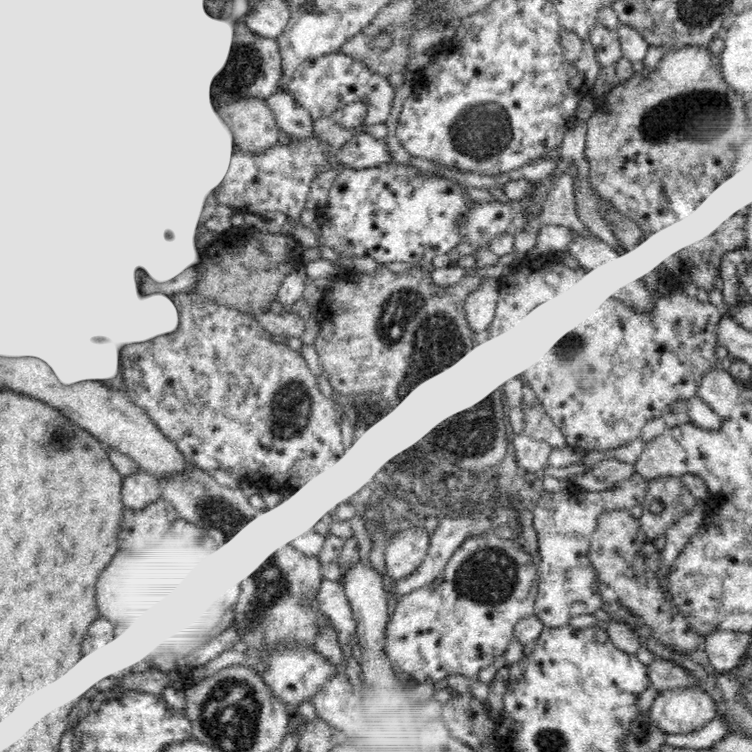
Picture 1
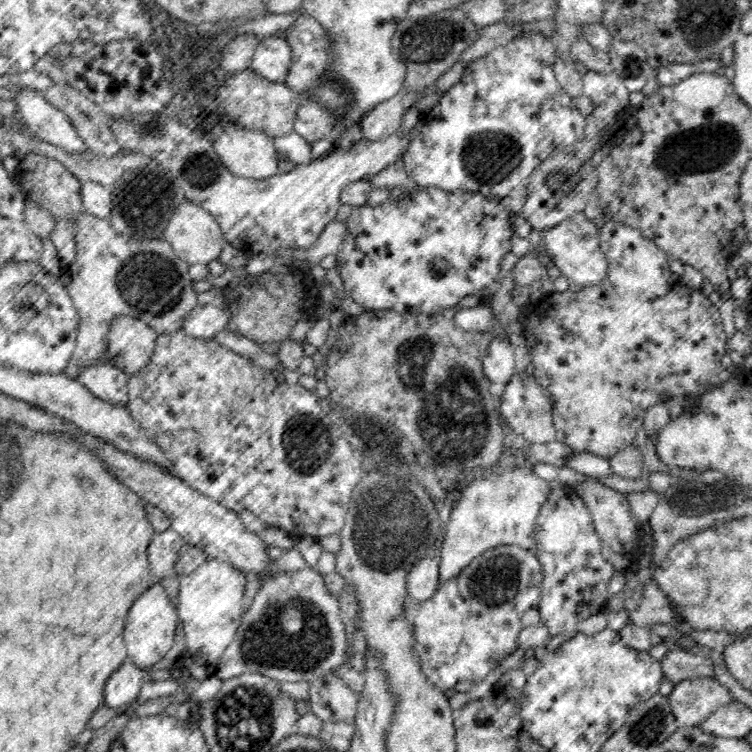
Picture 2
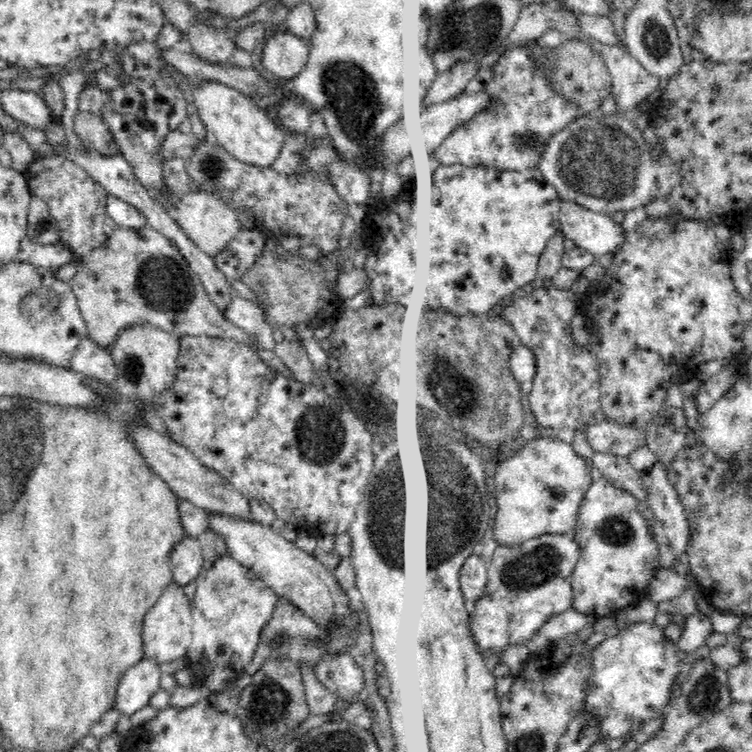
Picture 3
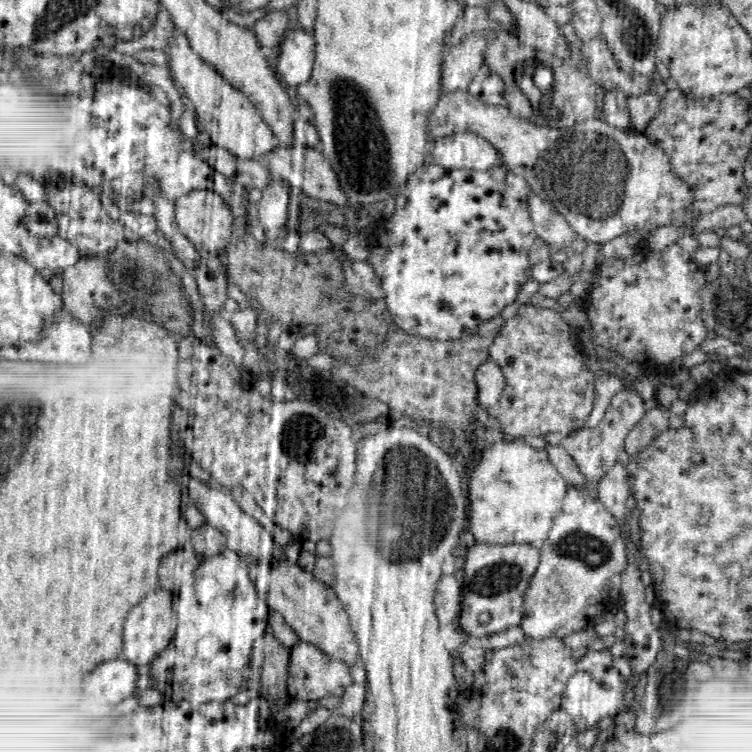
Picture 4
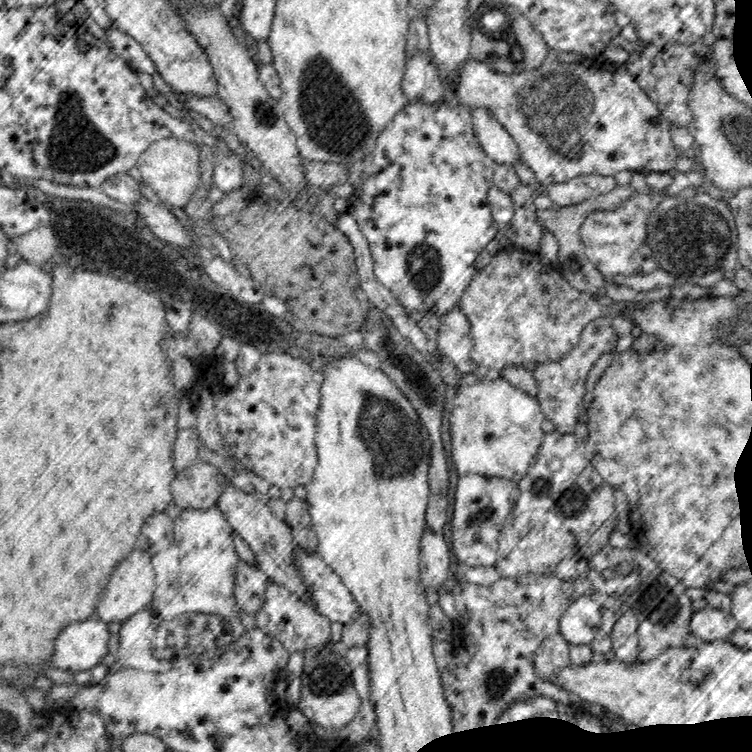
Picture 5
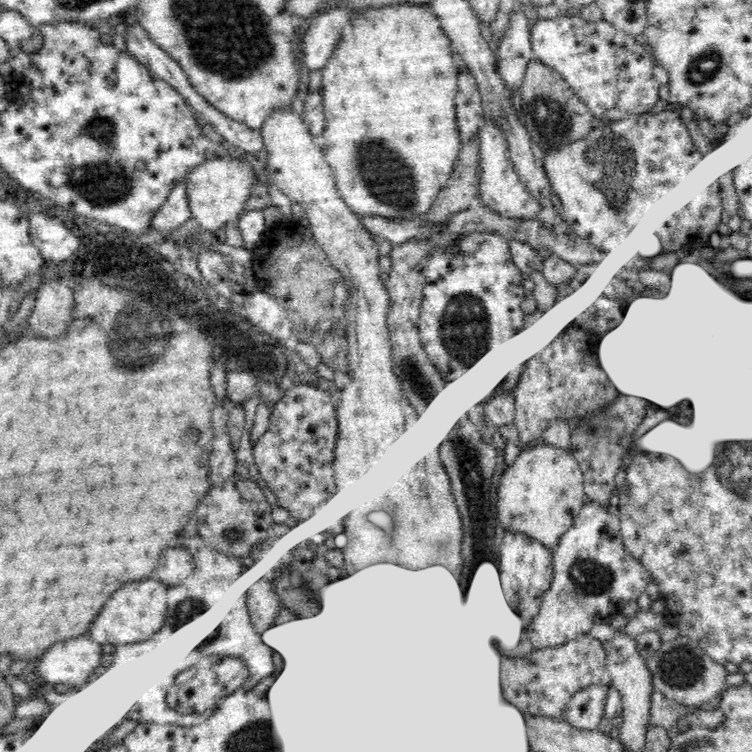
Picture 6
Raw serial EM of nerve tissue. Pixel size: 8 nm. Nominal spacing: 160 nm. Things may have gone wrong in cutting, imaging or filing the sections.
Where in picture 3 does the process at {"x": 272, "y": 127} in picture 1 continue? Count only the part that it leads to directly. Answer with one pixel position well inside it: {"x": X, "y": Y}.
{"x": 244, "y": 130}

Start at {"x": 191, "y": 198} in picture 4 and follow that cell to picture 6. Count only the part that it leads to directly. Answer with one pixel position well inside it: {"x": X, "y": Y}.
{"x": 218, "y": 190}

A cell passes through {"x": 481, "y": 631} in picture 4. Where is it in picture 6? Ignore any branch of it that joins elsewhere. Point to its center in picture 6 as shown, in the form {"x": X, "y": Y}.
{"x": 527, "y": 571}

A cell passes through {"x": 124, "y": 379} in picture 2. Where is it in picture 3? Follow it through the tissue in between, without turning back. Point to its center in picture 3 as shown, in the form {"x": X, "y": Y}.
{"x": 93, "y": 361}

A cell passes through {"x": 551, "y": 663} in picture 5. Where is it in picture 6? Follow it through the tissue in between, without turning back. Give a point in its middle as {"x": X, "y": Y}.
{"x": 586, "y": 710}

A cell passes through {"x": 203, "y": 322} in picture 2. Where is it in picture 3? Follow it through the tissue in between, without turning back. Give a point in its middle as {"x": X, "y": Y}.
{"x": 241, "y": 312}

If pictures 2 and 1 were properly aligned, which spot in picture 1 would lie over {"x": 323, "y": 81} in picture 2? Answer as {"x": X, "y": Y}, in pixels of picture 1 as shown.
{"x": 325, "y": 41}

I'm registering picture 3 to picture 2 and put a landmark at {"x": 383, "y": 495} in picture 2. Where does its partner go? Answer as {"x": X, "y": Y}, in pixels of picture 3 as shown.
{"x": 398, "y": 487}

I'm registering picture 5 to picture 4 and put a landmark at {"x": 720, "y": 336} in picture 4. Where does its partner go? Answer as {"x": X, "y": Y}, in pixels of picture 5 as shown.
{"x": 684, "y": 266}

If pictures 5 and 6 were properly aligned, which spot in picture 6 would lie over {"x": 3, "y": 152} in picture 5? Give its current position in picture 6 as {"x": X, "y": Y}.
{"x": 39, "y": 178}

